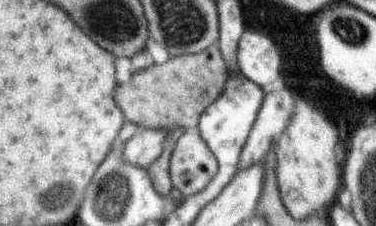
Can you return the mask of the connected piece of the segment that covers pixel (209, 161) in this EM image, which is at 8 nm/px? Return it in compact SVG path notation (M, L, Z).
M187 128L175 139L167 171L171 187L189 197L203 191L217 173L217 161L196 128Z

